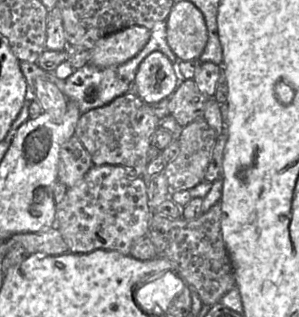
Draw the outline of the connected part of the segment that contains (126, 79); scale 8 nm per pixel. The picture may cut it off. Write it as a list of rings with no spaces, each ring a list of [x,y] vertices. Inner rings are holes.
[[[166,20],[157,22],[150,30],[150,38],[142,50],[133,58],[123,64],[99,68],[91,63],[87,63],[81,68],[75,70],[67,79],[57,78],[53,72],[47,72],[36,65],[26,61],[20,61],[20,69],[28,84],[28,95],[32,97],[32,91],[35,79],[47,78],[67,97],[68,100],[73,101],[79,108],[81,114],[89,110],[102,107],[112,100],[126,93],[129,84],[134,81],[136,72],[140,63],[153,51],[162,52],[172,63],[176,69],[178,66],[178,58],[170,49],[166,39]]]

